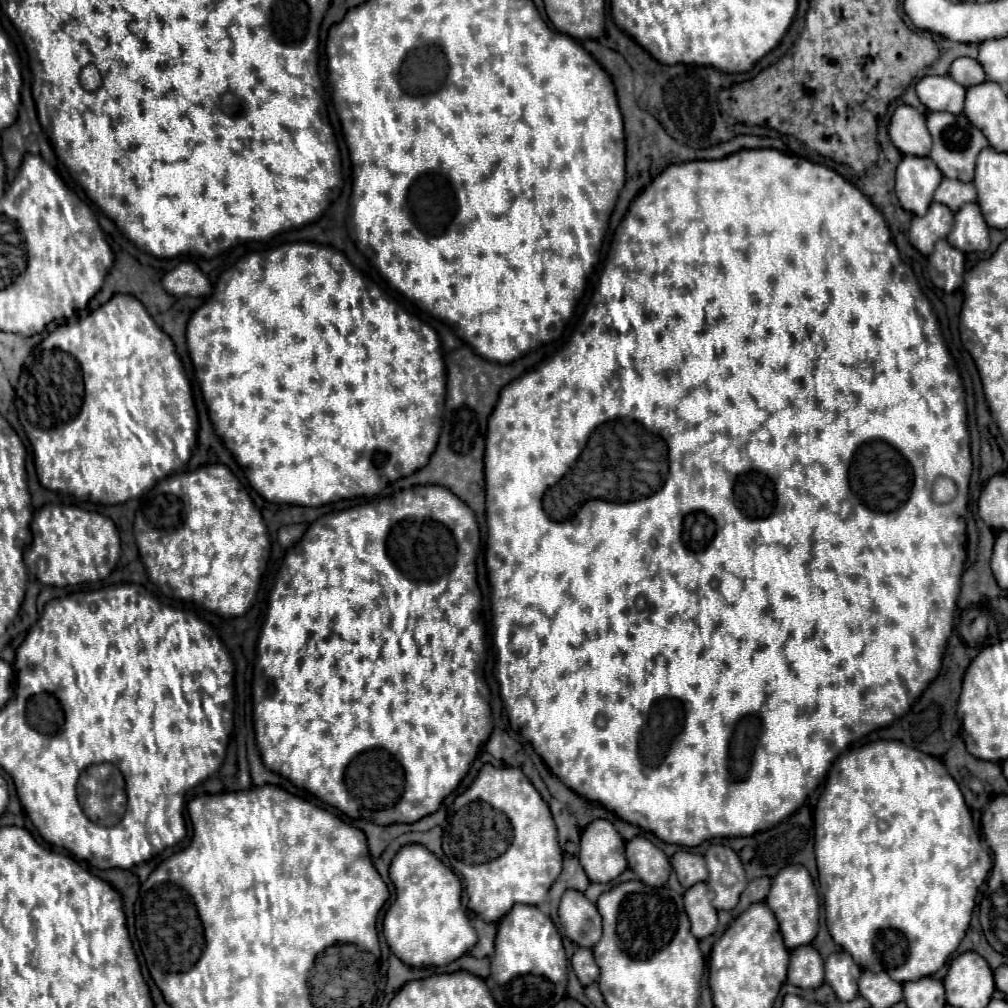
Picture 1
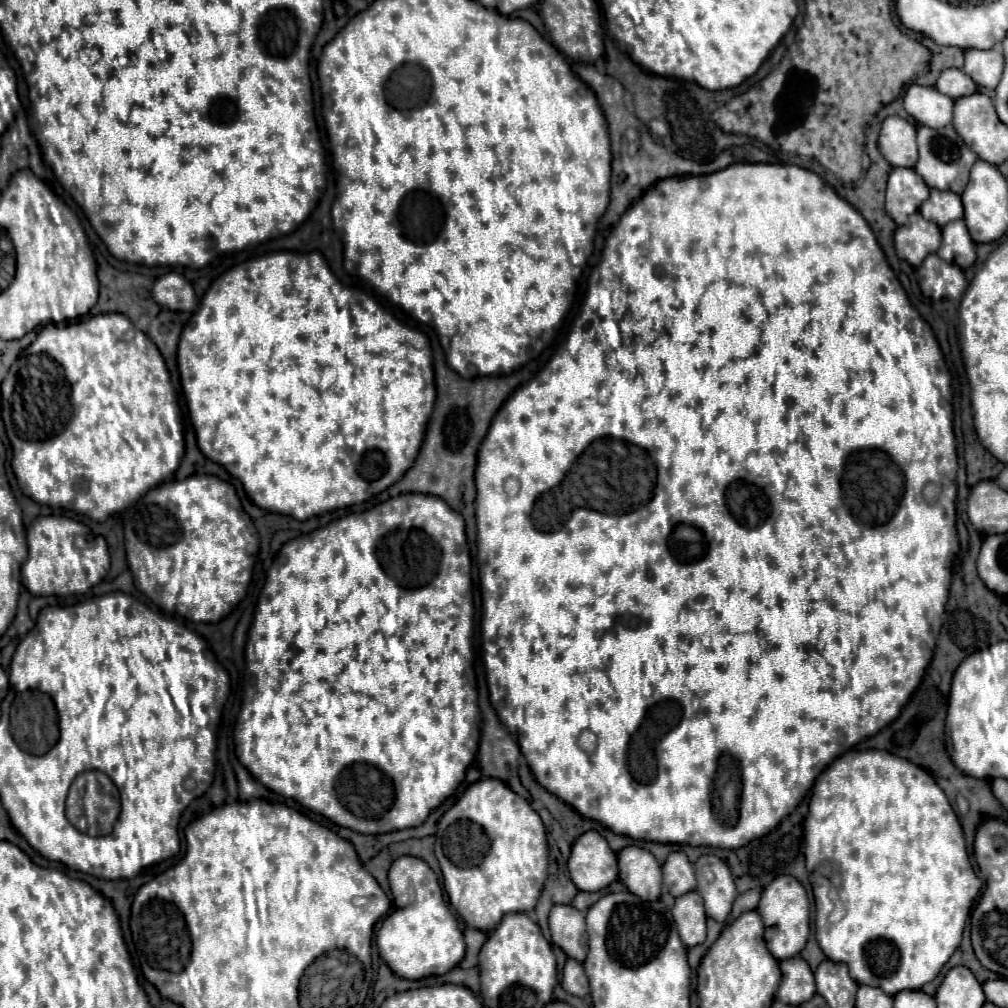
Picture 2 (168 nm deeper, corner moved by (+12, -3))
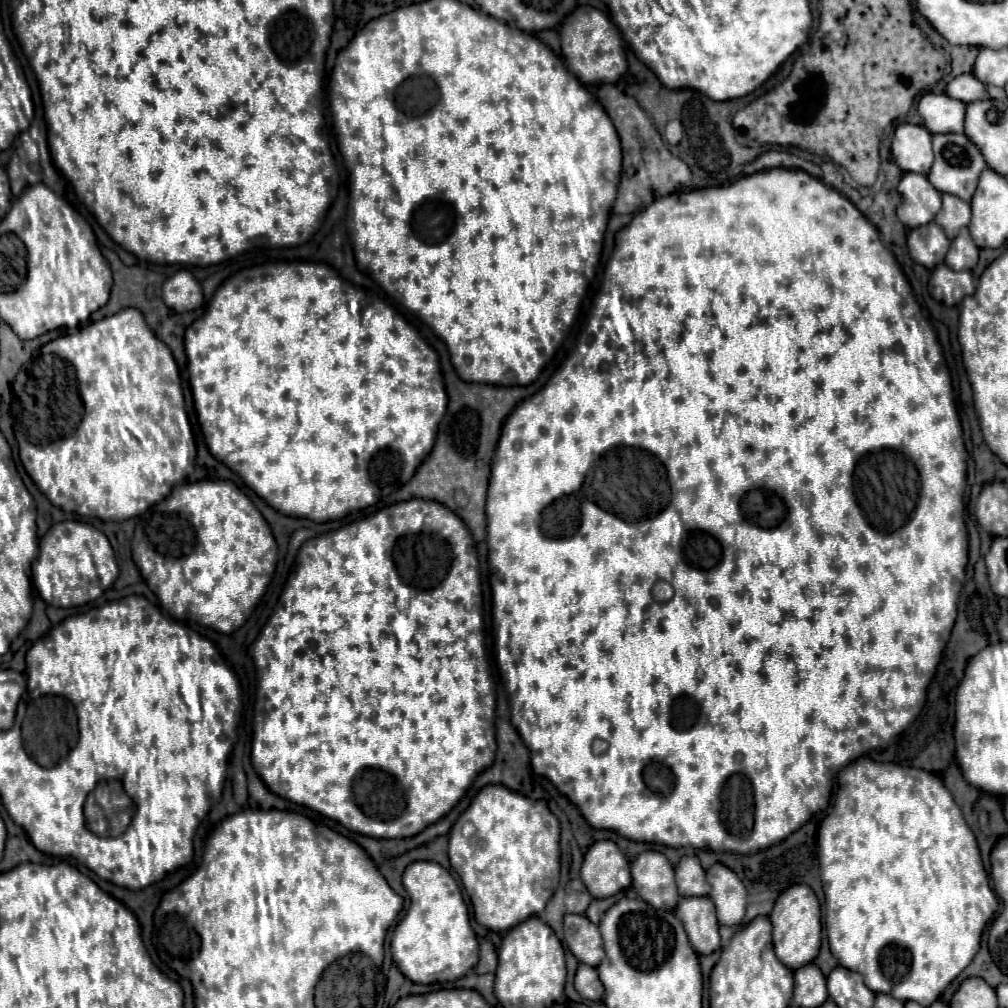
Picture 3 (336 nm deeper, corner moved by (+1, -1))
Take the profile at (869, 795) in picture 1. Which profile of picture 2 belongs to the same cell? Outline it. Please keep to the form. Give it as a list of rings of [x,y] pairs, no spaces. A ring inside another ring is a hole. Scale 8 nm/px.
[[[865,750],[865,752],[845,752],[839,756],[817,780],[813,786],[813,796],[809,802],[809,814],[803,822],[804,856],[814,894],[815,904],[815,938],[825,952],[825,956],[833,962],[843,962],[849,966],[849,974],[857,984],[869,984],[881,988],[885,994],[895,996],[903,990],[921,990],[927,982],[931,982],[947,960],[953,956],[957,946],[961,944],[963,928],[969,918],[969,910],[977,900],[983,882],[971,868],[967,850],[965,850],[965,836],[957,816],[945,796],[945,792],[935,784],[933,776],[923,768],[911,764],[905,758],[893,756],[883,750]]]

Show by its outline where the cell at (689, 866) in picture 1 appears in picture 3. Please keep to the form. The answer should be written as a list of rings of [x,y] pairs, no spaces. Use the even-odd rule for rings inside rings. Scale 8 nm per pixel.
[[[682,856],[676,866],[676,884],[680,896],[706,896],[708,882],[706,872],[696,856]]]

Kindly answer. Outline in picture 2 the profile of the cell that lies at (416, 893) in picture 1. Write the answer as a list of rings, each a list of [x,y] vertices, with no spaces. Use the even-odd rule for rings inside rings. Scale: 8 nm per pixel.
[[[401,856],[391,864],[389,886],[395,898],[395,910],[377,930],[379,956],[405,980],[441,976],[455,968],[465,956],[465,940],[443,898],[437,874],[421,858]]]

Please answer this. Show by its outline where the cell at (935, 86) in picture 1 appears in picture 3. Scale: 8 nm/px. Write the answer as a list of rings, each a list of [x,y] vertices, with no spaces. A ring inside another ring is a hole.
[[[928,92],[918,102],[918,112],[924,118],[924,126],[932,134],[964,132],[964,102],[948,98],[948,94]]]

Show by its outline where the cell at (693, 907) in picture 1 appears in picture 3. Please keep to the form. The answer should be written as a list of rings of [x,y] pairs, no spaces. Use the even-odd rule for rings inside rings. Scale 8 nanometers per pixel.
[[[708,896],[684,898],[676,914],[684,922],[688,940],[698,954],[712,954],[720,946],[716,910]]]

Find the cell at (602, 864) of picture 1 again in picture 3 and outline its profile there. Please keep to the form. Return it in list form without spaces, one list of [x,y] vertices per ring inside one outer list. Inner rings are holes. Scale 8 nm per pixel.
[[[612,840],[594,842],[582,862],[582,882],[594,898],[608,898],[630,886],[630,864]]]

